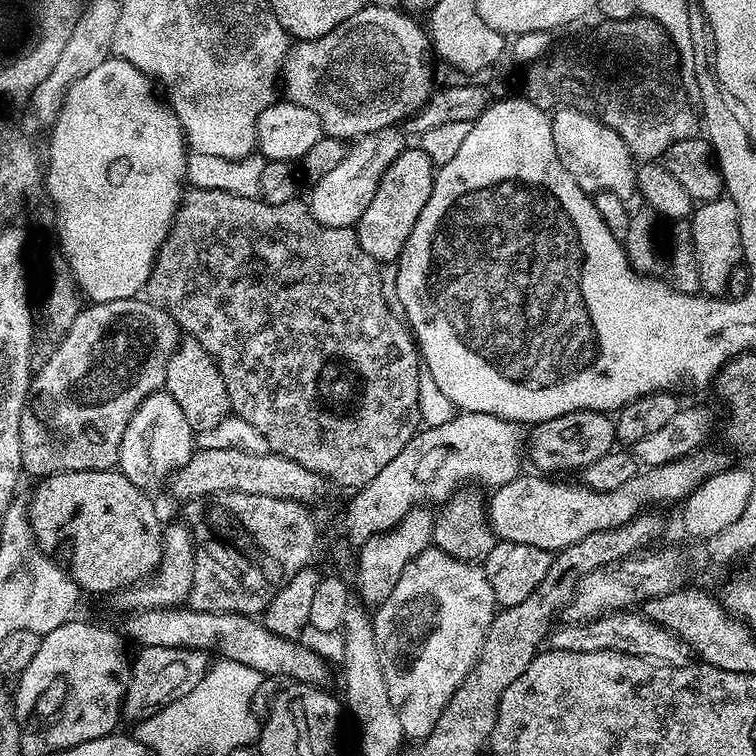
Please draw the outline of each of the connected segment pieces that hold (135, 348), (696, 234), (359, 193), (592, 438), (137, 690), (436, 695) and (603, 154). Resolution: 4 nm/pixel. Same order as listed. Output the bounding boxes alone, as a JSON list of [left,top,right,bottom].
[[20,297,182,478],[690,194,746,298],[308,125,406,228],[526,412,616,474],[123,646,210,722],[372,546,497,741],[550,108,637,202]]

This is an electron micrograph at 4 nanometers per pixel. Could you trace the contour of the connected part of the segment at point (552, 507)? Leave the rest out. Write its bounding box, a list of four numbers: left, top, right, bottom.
[486,450,730,553]

